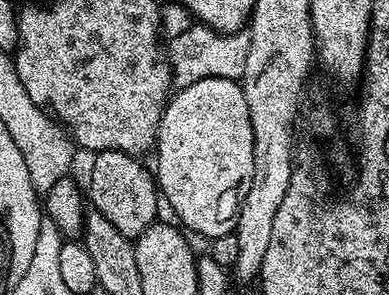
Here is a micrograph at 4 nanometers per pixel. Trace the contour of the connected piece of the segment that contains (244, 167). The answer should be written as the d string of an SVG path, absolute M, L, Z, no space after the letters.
M203 78L191 86L174 91L159 122L156 156L155 179L160 195L190 233L198 232L204 238L212 238L234 231L237 211L243 198L247 198L247 190L251 190L253 169L251 114L247 114L247 98L240 83L223 78Z

